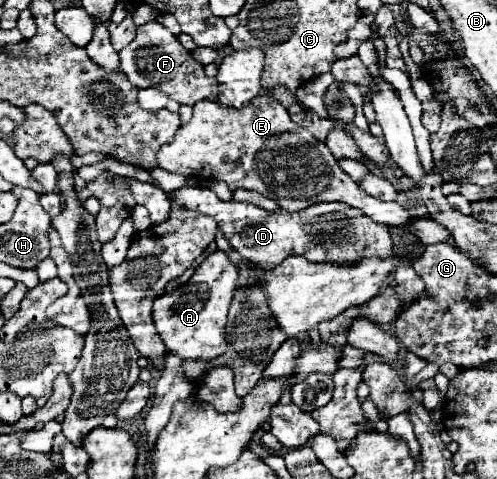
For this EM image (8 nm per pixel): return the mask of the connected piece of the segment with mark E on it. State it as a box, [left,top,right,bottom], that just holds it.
[156,94,456,246]

